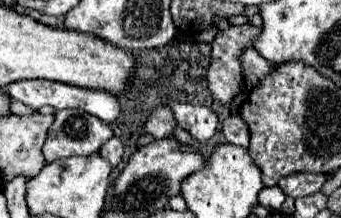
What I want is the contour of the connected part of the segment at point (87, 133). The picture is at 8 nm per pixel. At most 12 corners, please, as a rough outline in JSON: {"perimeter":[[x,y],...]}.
{"perimeter":[[59,110],[43,144],[47,162],[91,156],[113,138],[103,120]]}

